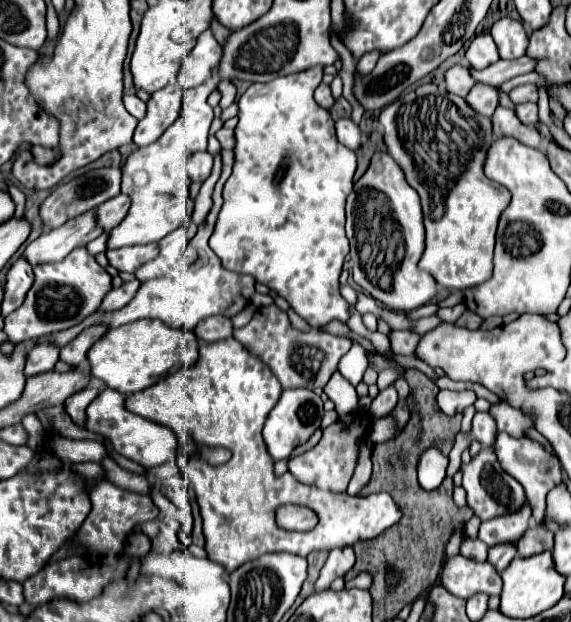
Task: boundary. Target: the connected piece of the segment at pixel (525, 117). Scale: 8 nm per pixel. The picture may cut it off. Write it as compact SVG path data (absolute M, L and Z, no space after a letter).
M521 103L517 105L517 117L525 123L525 125L537 125L539 117L537 117L537 103Z

